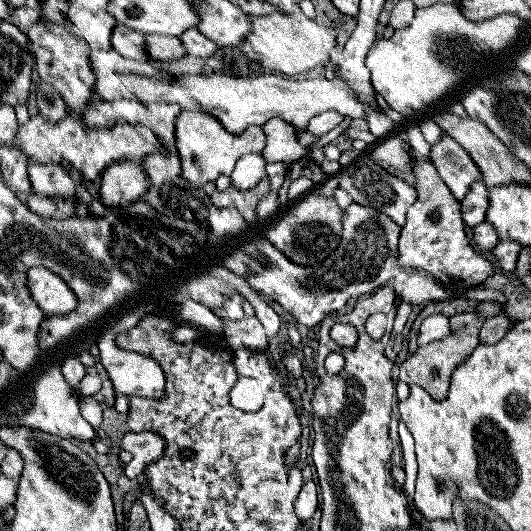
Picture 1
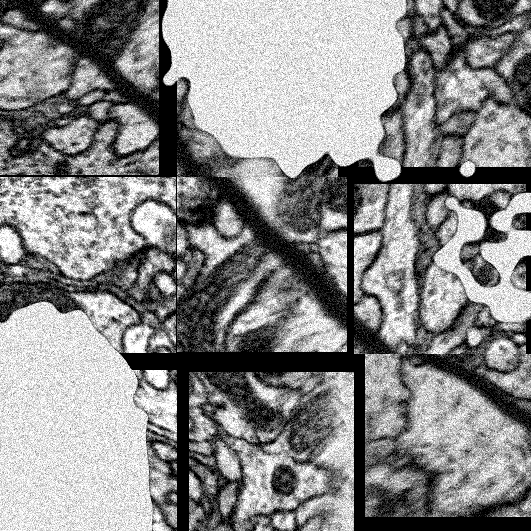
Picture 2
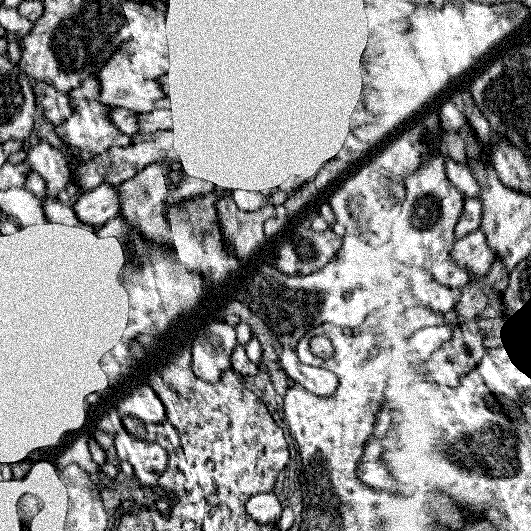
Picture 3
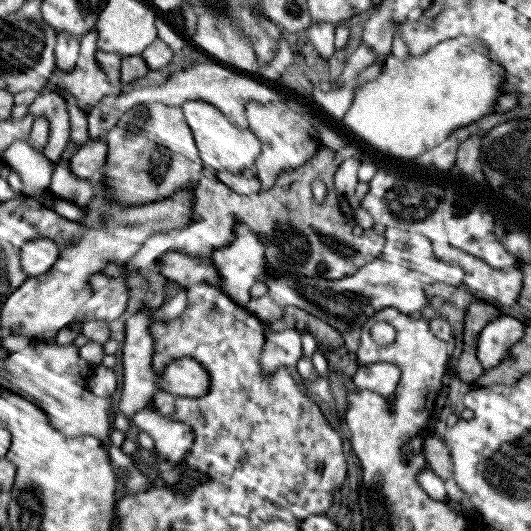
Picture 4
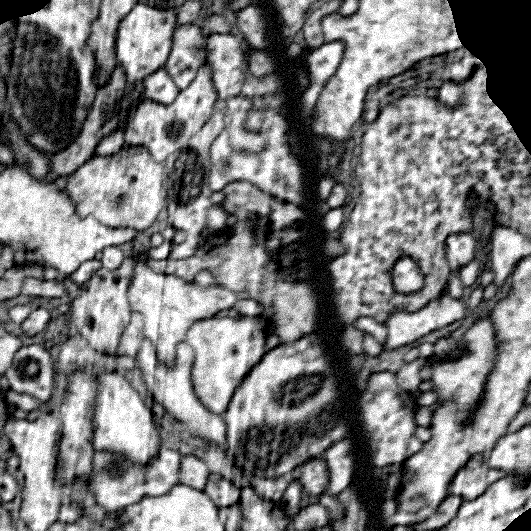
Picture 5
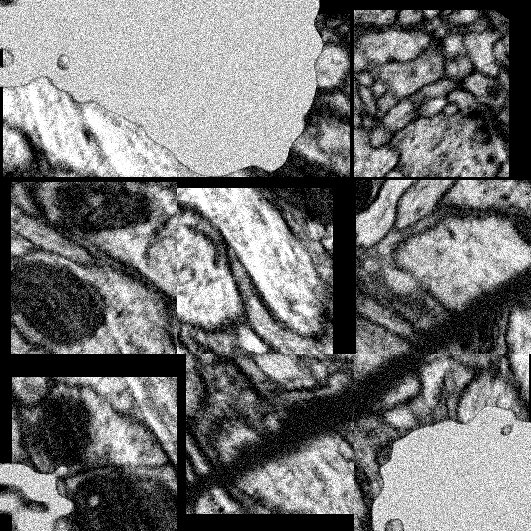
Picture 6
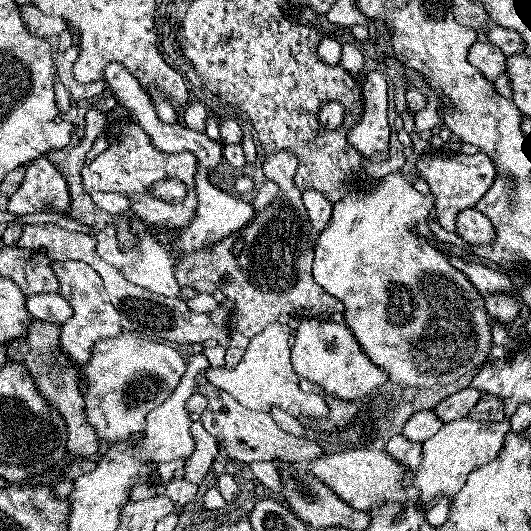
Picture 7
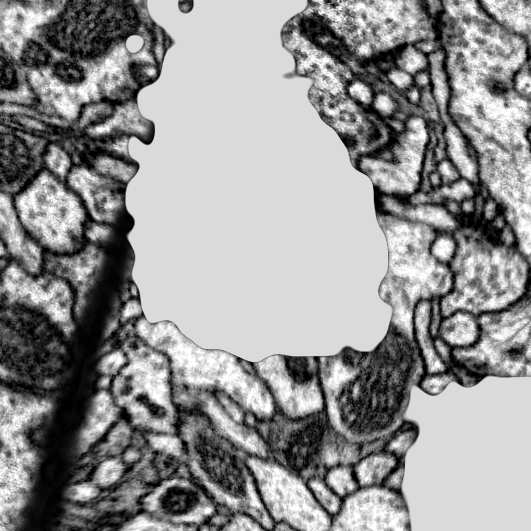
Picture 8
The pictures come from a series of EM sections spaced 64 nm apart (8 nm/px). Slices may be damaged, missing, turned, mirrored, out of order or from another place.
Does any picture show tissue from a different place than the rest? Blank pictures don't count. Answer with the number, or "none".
6

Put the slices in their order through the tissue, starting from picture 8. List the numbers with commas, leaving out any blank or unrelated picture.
8, 7, 5, 4, 3, 2, 1

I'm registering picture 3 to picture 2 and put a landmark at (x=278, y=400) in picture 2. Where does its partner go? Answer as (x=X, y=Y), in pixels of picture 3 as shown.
(x=347, y=252)

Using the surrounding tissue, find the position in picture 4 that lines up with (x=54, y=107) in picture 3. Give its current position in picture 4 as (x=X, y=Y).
(x=68, y=54)

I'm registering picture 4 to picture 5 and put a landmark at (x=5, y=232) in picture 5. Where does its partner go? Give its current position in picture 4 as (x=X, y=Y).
(x=429, y=73)

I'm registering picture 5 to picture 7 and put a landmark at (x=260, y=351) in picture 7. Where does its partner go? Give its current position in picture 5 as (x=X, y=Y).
(x=194, y=287)

